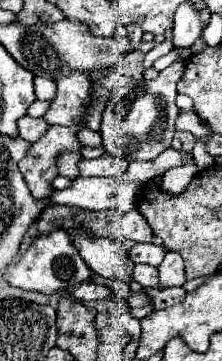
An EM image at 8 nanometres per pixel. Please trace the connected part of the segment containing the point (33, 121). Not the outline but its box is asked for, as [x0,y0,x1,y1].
[18,114,48,144]

